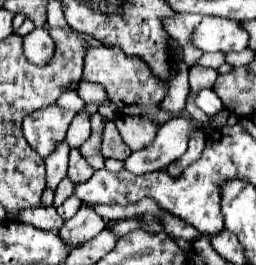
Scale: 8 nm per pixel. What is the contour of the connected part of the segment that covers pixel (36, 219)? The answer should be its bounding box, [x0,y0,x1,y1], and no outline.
[18,207,62,229]

